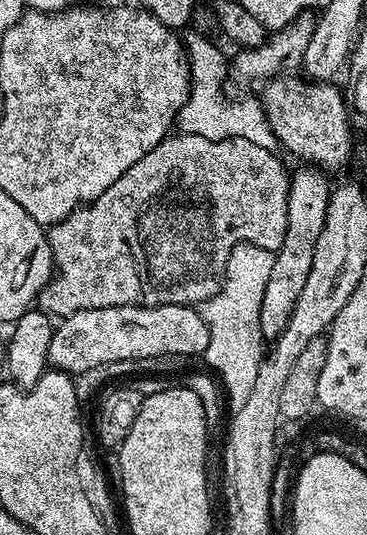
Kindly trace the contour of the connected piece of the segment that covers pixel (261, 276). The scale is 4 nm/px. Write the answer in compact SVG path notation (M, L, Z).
M237 243L229 253L227 274L219 284L218 293L197 307L209 329L205 360L212 368L207 367L216 376L223 375L222 390L227 399L231 398L232 408L235 409L245 405L249 392L253 390L253 381L257 381L257 369L265 354L265 340L257 329L257 308L265 293L265 284L269 282L274 260L275 256L270 251L251 243Z

